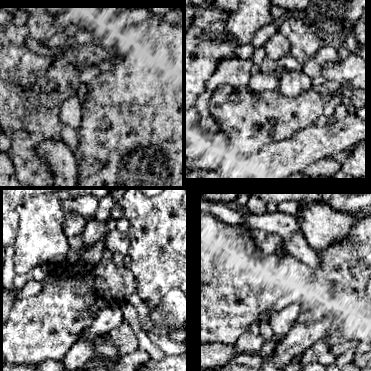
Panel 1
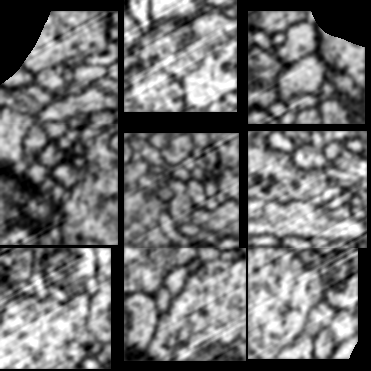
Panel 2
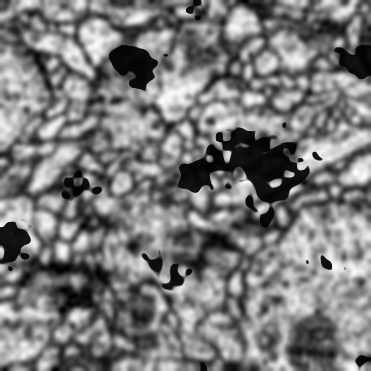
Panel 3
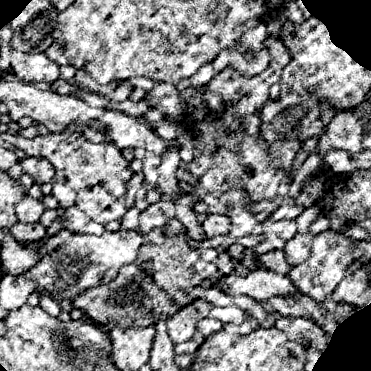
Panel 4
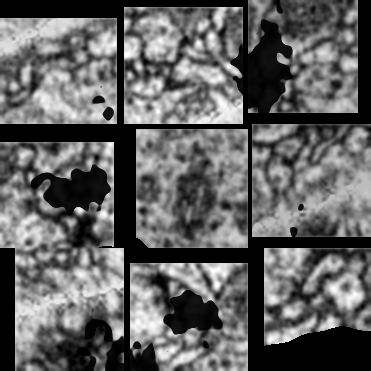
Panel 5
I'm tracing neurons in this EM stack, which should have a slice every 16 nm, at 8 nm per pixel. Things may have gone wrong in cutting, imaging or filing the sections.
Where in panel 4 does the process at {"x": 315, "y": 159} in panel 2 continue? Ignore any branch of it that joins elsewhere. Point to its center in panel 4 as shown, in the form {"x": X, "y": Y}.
{"x": 41, "y": 169}

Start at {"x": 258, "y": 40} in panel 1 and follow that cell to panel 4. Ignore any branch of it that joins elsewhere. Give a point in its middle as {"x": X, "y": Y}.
{"x": 24, "y": 232}

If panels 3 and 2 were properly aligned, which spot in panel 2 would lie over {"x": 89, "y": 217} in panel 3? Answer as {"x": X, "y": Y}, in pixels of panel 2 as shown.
{"x": 78, "y": 155}

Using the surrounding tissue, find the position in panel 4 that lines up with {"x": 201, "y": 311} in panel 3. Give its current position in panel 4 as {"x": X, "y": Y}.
{"x": 247, "y": 78}

